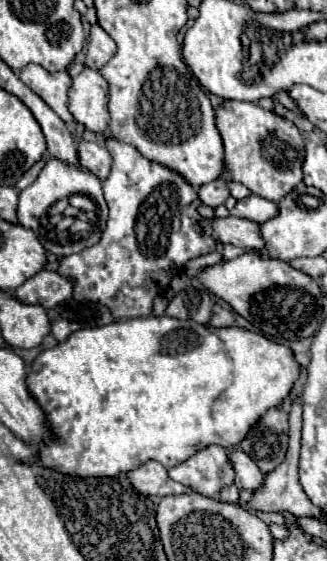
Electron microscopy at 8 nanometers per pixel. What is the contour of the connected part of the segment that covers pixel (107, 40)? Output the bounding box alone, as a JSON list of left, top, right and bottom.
[85,24,117,70]

